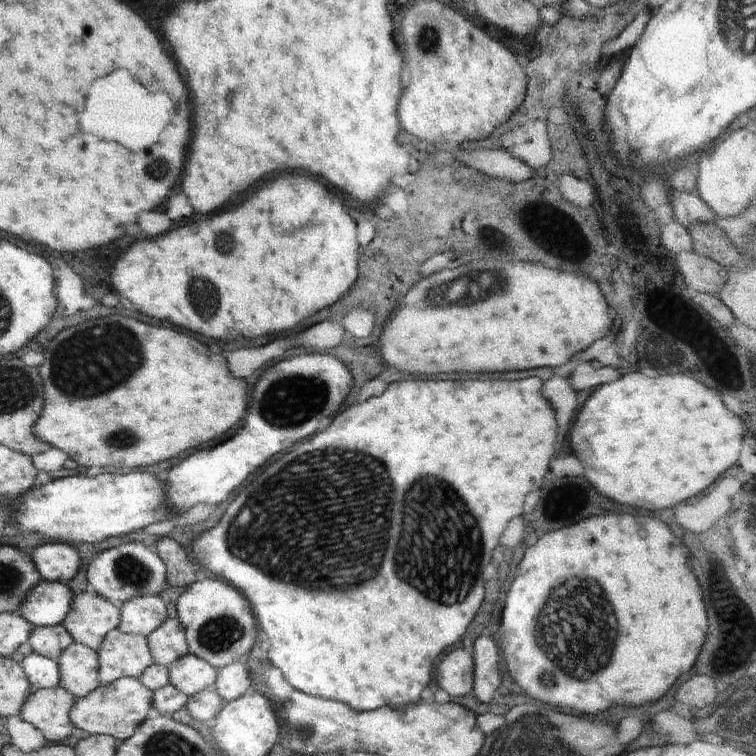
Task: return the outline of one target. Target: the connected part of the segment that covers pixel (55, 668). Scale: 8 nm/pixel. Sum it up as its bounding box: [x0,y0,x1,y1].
[22,652,60,691]

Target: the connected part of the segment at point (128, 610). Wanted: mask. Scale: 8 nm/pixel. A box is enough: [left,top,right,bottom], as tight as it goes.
[118,594,166,636]

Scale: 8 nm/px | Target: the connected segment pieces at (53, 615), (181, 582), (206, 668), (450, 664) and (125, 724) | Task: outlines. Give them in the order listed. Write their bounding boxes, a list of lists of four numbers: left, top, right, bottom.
[[18,579,74,626],[153,537,200,587],[167,652,218,697],[436,648,474,696],[70,677,155,743]]

